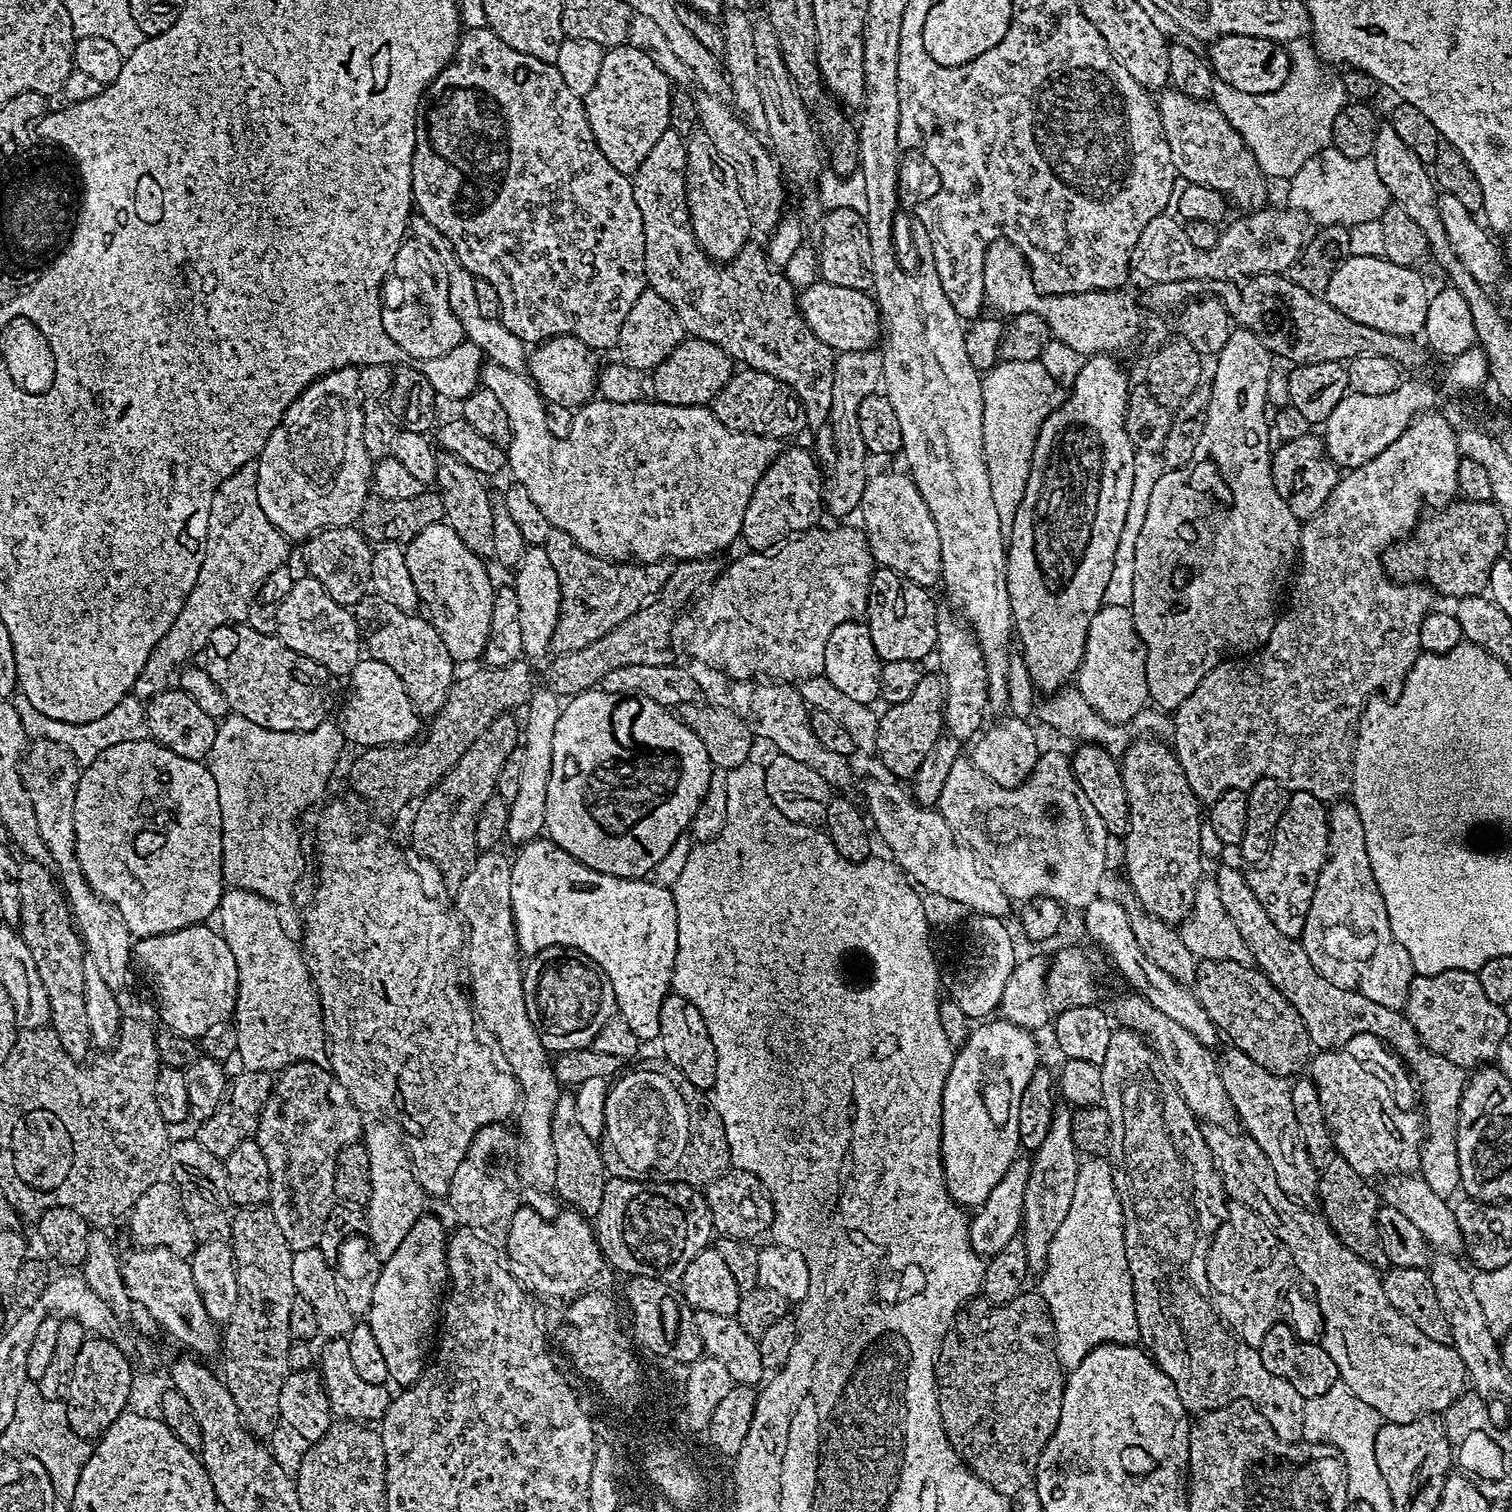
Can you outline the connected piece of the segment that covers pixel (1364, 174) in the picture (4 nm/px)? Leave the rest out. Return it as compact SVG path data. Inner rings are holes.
M1329 146L1321 152L1320 160L1320 169L1316 172L1293 180L1288 192L1289 205L1305 209L1319 226L1330 226L1338 221L1346 226L1362 222L1366 224L1385 213L1392 197L1377 176L1371 159L1354 159L1335 146Z

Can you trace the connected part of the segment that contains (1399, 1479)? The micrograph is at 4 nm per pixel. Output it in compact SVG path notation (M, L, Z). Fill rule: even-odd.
M1417 1418L1405 1424L1381 1423L1374 1440L1374 1454L1377 1456L1378 1470L1382 1484L1388 1487L1387 1499L1392 1501L1393 1509L1408 1508L1416 1500L1420 1488L1420 1471L1428 1460L1428 1455L1442 1440L1442 1428L1432 1420Z

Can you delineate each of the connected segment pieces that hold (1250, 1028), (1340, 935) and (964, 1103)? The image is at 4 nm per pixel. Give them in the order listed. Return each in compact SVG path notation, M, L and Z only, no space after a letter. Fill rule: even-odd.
M1200 960L1194 992L1201 1004L1212 1010L1221 1008L1228 1015L1228 1028L1241 1049L1261 1052L1256 1054L1277 1074L1296 1072L1309 1063L1314 1052L1306 1022L1271 979L1259 967L1249 964L1244 960Z
M1351 799L1327 809L1327 859L1318 874L1305 926L1298 937L1315 968L1336 984L1360 992L1378 1006L1403 1009L1414 979L1410 954L1392 933L1386 902L1372 881L1366 830Z
M1005 1020L988 1022L969 1033L968 1040L953 1057L942 1096L942 1138L940 1155L944 1166L947 1192L959 1207L980 1208L996 1191L1005 1174L1020 1154L1018 1134L1022 1093L1031 1074L1039 1067L1038 1048L1027 1029Z

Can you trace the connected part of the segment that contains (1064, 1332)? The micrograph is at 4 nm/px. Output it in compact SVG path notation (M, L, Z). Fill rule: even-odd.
M1088 1158L1080 1165L1077 1185L1070 1210L1055 1231L1048 1246L1043 1265L1044 1274L1038 1291L1050 1306L1051 1318L1056 1332L1056 1343L1061 1349L1084 1348L1091 1350L1102 1344L1135 1345L1140 1339L1140 1327L1136 1317L1136 1303L1132 1293L1132 1275L1126 1262L1126 1242L1124 1241L1124 1211L1120 1196L1116 1193L1116 1183L1112 1177L1113 1167L1107 1159Z

